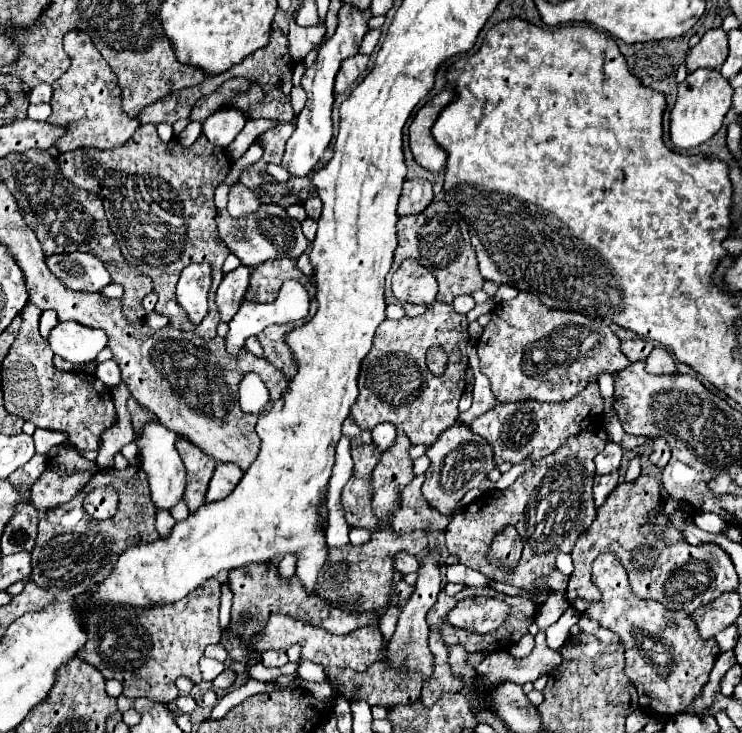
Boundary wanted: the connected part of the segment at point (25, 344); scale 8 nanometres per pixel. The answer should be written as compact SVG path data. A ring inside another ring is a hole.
M27 302L27 306L21 312L23 318L21 330L9 354L5 356L1 368L5 408L15 416L33 422L37 428L57 430L67 434L69 442L81 452L99 450L101 434L109 430L117 418L111 392L93 374L77 372L77 370L61 372L53 366L51 348L47 348L43 336L39 334L39 316L41 310L31 302Z

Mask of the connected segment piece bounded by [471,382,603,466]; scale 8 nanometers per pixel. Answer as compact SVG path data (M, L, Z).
M593 382L587 386L581 394L575 396L575 400L567 400L561 404L541 404L535 400L515 402L515 404L497 404L493 410L481 414L471 422L471 430L481 434L483 438L489 438L495 452L495 464L511 462L519 464L523 458L539 460L547 454L551 454L555 448L559 448L567 436L577 434L579 430L591 426L597 418L601 418L603 400L599 394L599 386Z

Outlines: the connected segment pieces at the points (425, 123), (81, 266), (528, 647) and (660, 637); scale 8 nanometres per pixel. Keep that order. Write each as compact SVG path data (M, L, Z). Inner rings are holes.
M451 88L441 90L433 100L429 100L423 108L419 108L409 126L409 148L413 152L415 162L425 170L439 172L445 166L447 156L443 148L439 148L431 138L431 126L439 116L439 110L443 110L443 106L447 106L447 102L451 102L453 98L455 92Z
M51 254L47 256L47 266L69 290L99 292L111 282L107 268L93 254Z
M525 634L517 644L511 646L509 654L511 654L513 658L525 658L525 656L533 650L533 646L535 646L535 638L533 638L531 634Z
M611 552L601 554L593 562L593 584L601 590L601 600L591 602L583 616L597 620L623 640L625 652L629 654L625 672L639 692L641 708L659 714L685 712L689 702L701 694L715 658L719 656L715 638L703 640L687 614L667 610L653 600L637 598L627 582L627 572Z

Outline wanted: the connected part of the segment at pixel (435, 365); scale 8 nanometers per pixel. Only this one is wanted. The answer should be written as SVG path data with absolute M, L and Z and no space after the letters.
M439 346L437 348L431 348L427 352L427 366L429 366L429 370L433 374L443 374L445 364L447 364L447 354L443 350L439 350Z

